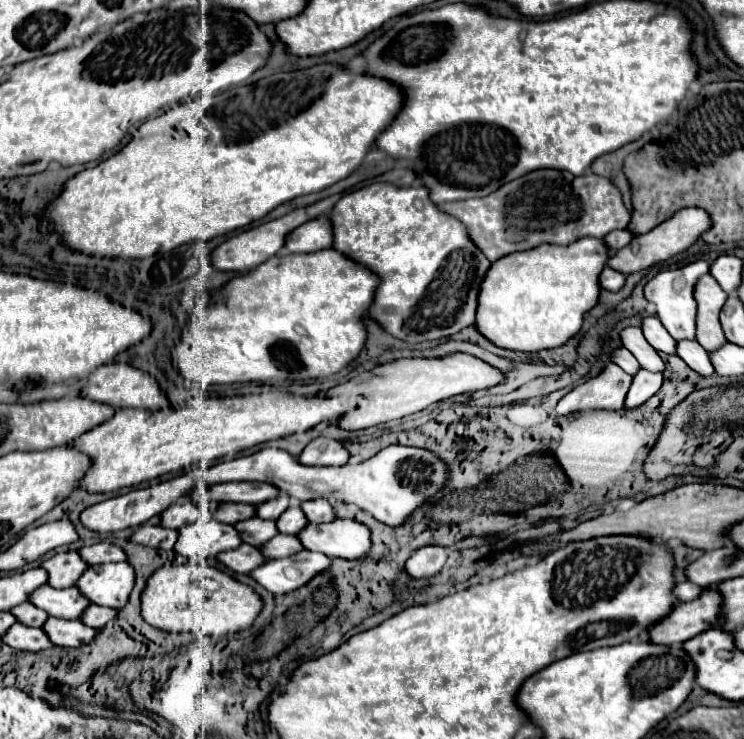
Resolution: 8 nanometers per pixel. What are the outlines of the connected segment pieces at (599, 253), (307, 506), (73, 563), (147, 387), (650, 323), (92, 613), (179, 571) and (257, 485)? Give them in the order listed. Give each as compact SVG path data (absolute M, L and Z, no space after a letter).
M575 240L569 246L551 246L541 244L531 248L529 252L513 252L503 256L501 260L493 262L479 292L479 306L477 306L477 328L483 336L487 336L493 344L501 348L521 350L521 352L537 352L545 348L563 346L571 340L583 326L585 314L597 306L601 284L599 274L607 266L609 248L605 248L603 240Z
M309 500L309 502L303 502L301 508L303 508L305 516L309 518L309 522L313 522L313 524L335 520L335 512L327 500Z
M77 550L59 552L41 564L49 572L49 586L53 588L69 588L75 586L77 576L85 572L85 564Z
M121 362L105 364L105 366L97 368L89 376L89 380L83 384L81 396L87 396L97 402L113 404L119 410L121 408L163 408L163 406L169 406L169 398L165 396L159 382L151 374L147 374L135 366L129 366L129 364L121 364Z
M647 316L643 318L643 326L641 326L647 342L657 350L657 352L665 352L665 354L675 354L675 340L673 336L669 336L669 332L665 330L665 326L661 324L661 320L657 320L655 316Z
M93 604L93 606L89 606L89 608L83 612L81 620L83 620L87 626L91 626L91 628L103 628L103 626L105 626L109 620L113 620L117 614L119 614L119 610L111 610L111 608Z
M179 564L163 566L147 580L141 596L141 614L145 622L165 632L205 632L207 636L225 636L249 630L263 610L263 598L247 584L231 578L229 574L199 566Z
M225 482L209 488L209 494L217 502L245 502L245 504L263 504L281 494L273 484L261 482Z

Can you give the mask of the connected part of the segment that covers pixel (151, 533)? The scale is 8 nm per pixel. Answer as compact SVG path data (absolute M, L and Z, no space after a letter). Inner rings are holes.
M145 524L131 536L133 542L139 542L139 544L145 544L151 548L165 548L165 550L174 548L177 538L177 530L171 530L171 528L165 528L159 524Z

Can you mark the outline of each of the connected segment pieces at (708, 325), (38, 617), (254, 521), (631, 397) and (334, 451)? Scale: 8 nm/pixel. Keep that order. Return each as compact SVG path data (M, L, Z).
M703 276L695 286L697 300L697 342L707 350L715 352L727 340L719 322L719 312L727 300L727 294L721 290L713 276Z
M25 602L25 604L17 606L15 610L11 610L11 614L15 614L17 622L23 622L23 624L27 624L27 626L41 626L41 624L49 618L49 614L47 614L45 610L37 608L37 606L31 604L31 602Z
M249 518L239 522L237 532L241 534L241 540L253 546L267 544L273 536L277 536L277 524L273 520L261 520L261 518Z
M639 370L633 376L633 384L627 392L625 398L625 408L639 408L641 404L645 404L663 384L663 374L653 374L649 370Z
M331 438L311 440L299 456L299 462L305 466L343 466L351 458L349 450Z

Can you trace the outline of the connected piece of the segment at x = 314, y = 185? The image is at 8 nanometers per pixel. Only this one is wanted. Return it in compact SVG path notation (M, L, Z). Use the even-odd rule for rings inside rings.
M325 62L325 64L315 64L315 66L303 68L303 70L279 72L279 74L267 76L255 84L239 86L239 88L231 88L227 92L221 92L215 96L211 108L205 110L203 114L195 114L195 108L189 108L189 104L173 106L167 112L163 112L161 116L147 120L133 134L131 142L123 150L119 150L117 154L113 154L105 162L97 164L95 168L87 168L87 170L79 172L77 176L73 176L71 180L67 180L63 194L45 212L49 224L47 226L43 224L43 228L59 230L63 236L63 242L73 250L79 250L85 254L95 254L95 256L111 256L111 258L147 258L151 254L167 252L167 250L173 250L175 246L181 246L181 244L187 244L193 240L211 240L215 236L227 234L235 228L243 228L243 226L263 218L267 212L271 212L273 208L277 208L283 202L289 202L297 196L303 196L303 194L325 190L327 186L347 178L353 170L357 170L361 166L367 152L375 146L377 136L395 120L395 116L401 112L403 104L405 104L405 92L397 84L393 84L391 80L371 76L365 72L353 74L337 62Z

